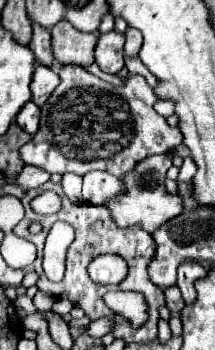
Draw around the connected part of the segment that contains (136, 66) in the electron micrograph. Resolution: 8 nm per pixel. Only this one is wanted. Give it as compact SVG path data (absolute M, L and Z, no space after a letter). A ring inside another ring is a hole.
M124 54L124 59L125 66L129 72L143 76L147 80L147 83L152 88L155 88L155 86L158 84L157 78L155 78L155 76L149 72L148 68L142 63L138 55L132 57Z

